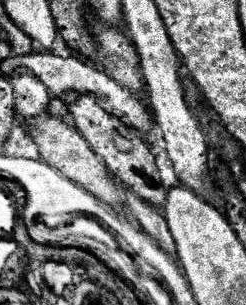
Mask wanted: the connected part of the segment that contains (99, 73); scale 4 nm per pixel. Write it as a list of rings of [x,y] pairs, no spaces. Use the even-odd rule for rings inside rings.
[[[32,52],[24,58],[23,73],[38,76],[42,84],[53,96],[68,94],[67,96],[79,96],[85,94],[91,98],[99,98],[100,103],[107,108],[118,120],[122,120],[132,130],[148,132],[153,129],[154,121],[148,108],[148,103],[137,91],[130,88],[122,88],[116,80],[110,80],[108,73],[95,61],[87,57],[77,57],[72,52],[60,54],[61,52]]]

